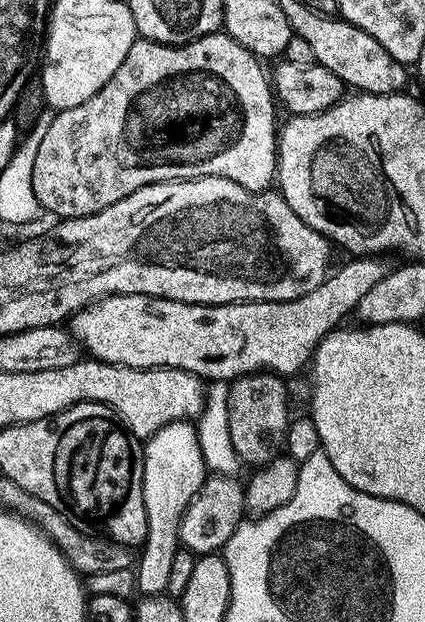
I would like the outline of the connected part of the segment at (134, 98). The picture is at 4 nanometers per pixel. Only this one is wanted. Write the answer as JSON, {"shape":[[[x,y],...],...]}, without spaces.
{"shape":[[[138,39],[130,47],[129,54],[122,61],[122,65],[114,72],[113,77],[100,91],[84,103],[76,107],[62,109],[57,112],[56,118],[43,136],[39,146],[38,156],[35,158],[33,171],[34,194],[38,197],[41,207],[48,213],[53,213],[53,218],[85,217],[94,215],[114,203],[118,199],[126,199],[138,187],[146,187],[150,183],[159,181],[188,181],[191,177],[225,177],[242,187],[255,193],[263,193],[268,185],[278,177],[278,121],[276,125],[277,102],[274,100],[274,89],[270,84],[269,74],[264,73],[261,62],[249,49],[231,47],[232,49],[212,49],[207,53],[200,47],[172,47],[166,52],[165,46],[157,41]]]}

